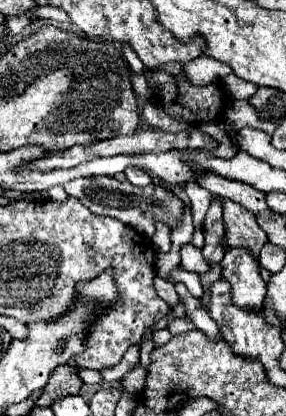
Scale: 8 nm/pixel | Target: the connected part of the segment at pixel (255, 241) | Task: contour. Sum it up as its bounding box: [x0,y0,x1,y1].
[216,197,266,253]

